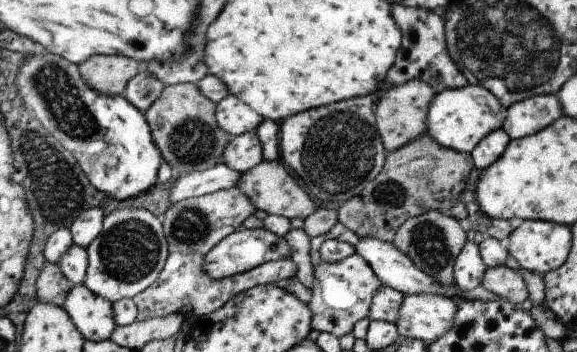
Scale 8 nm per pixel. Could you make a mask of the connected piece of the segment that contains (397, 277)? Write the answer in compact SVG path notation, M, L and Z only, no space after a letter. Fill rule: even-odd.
M371 237L359 238L352 247L354 254L363 259L377 280L383 285L403 294L428 293L440 294L451 298L453 301L460 300L454 292L443 290L430 276L424 275L414 264L402 255L393 245L393 242L383 242Z

